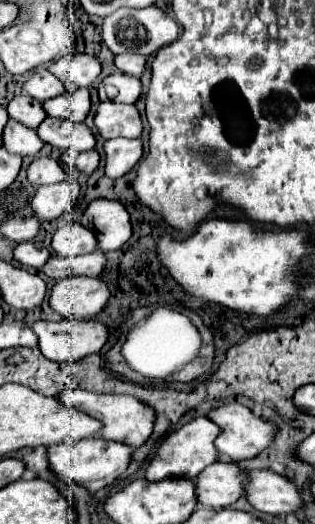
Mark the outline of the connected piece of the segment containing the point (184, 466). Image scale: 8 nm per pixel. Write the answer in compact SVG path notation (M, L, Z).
M197 417L197 419L193 419L191 423L183 425L181 429L173 431L171 435L167 435L167 439L159 447L155 459L149 463L145 477L149 481L161 481L161 479L167 479L167 477L197 479L197 475L207 465L211 465L211 463L215 463L219 459L217 447L215 447L215 439L217 439L219 433L221 433L221 429L209 417Z

